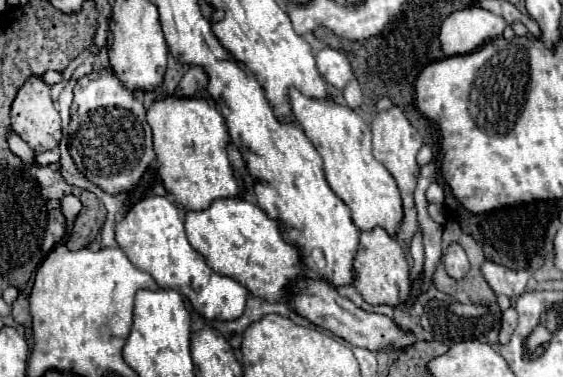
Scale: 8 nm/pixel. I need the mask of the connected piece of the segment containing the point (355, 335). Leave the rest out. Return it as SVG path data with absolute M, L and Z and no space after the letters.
M299 279L293 285L293 299L289 305L303 317L307 317L311 323L329 329L333 335L345 339L347 343L355 347L365 347L371 351L381 351L387 347L411 347L417 343L413 333L401 331L389 317L377 315L377 313L367 313L361 307L357 307L353 301L347 297L341 297L335 287L329 287L325 281L313 281L313 279Z

